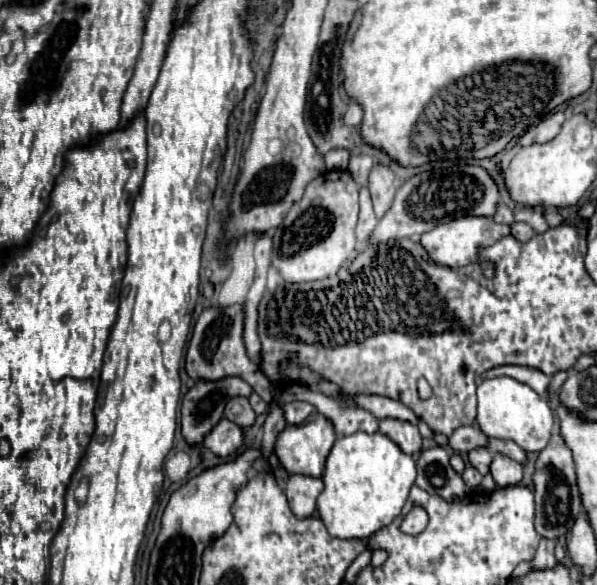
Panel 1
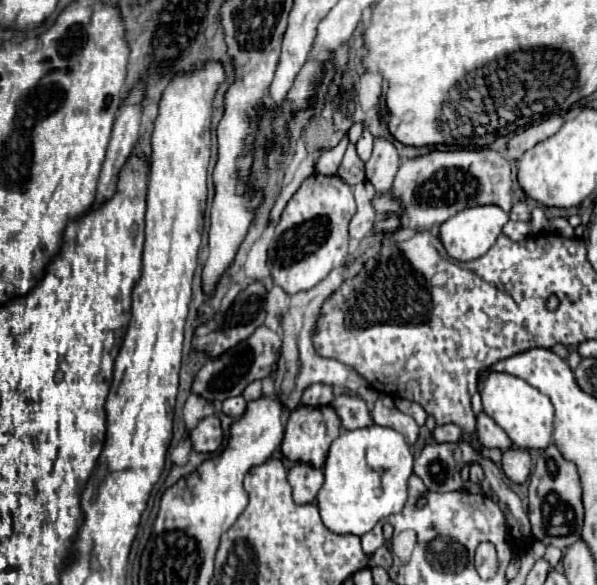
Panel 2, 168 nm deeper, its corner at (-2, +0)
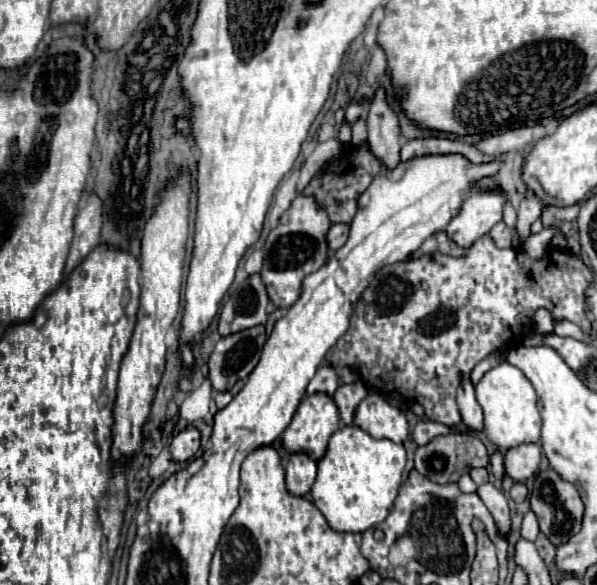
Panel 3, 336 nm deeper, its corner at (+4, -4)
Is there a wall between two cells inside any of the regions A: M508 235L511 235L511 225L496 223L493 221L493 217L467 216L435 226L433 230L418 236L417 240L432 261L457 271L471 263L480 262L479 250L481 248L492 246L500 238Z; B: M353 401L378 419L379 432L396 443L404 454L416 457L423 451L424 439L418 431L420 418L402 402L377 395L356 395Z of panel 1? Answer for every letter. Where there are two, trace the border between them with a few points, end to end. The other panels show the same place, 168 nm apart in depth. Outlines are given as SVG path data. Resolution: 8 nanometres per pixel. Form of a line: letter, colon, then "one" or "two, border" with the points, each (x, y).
A: one
B: two, border (378, 420), (392, 417), (417, 425)

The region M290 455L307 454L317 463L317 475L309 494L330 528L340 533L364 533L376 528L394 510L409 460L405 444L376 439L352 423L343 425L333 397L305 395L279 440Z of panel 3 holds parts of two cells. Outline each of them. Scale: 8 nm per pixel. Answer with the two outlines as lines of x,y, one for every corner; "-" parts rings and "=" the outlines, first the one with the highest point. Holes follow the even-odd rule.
327,394
305,395
294,412
288,428
284,430
279,443
288,454
307,454
308,458
317,463
324,457
330,437
336,430
339,430
341,425
338,407
336,407
333,397
327,396
=
352,423
341,425
330,437
324,457
317,462
317,475
309,494
330,528
340,533
364,533
376,528
394,510
409,460
405,444
376,439

